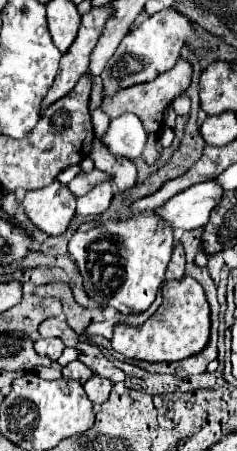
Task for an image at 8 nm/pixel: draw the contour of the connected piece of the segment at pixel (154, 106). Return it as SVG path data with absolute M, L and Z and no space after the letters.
M180 58L170 70L162 72L156 80L146 82L142 86L130 86L126 90L120 90L114 98L104 98L102 100L100 108L110 118L116 118L116 116L122 116L126 112L132 112L132 114L136 114L142 120L146 134L148 134L148 141L142 152L142 158L148 166L152 166L160 158L160 150L157 150L157 143L160 130L162 130L162 122L164 122L164 110L166 110L166 106L172 104L172 100L176 96L180 96L190 86L190 80L192 80L192 64L188 60L184 60L184 58Z

